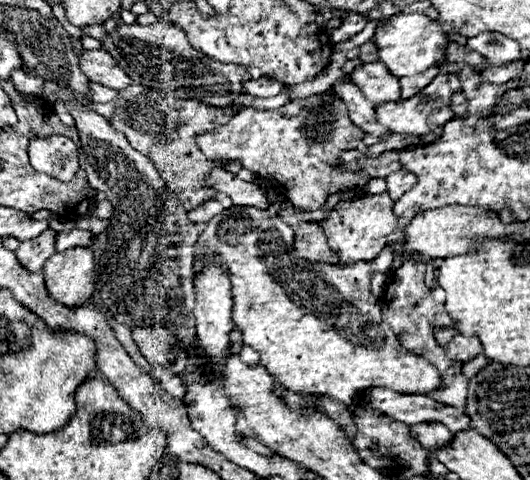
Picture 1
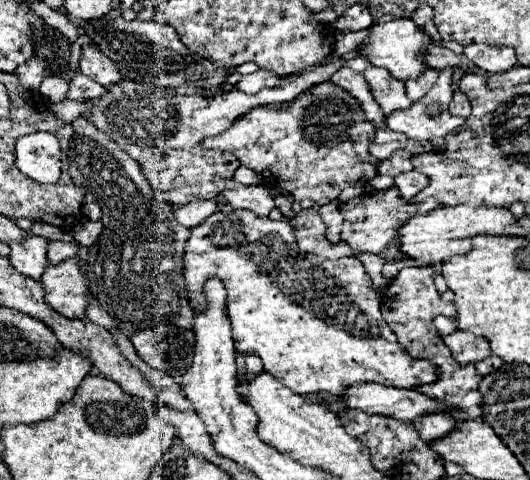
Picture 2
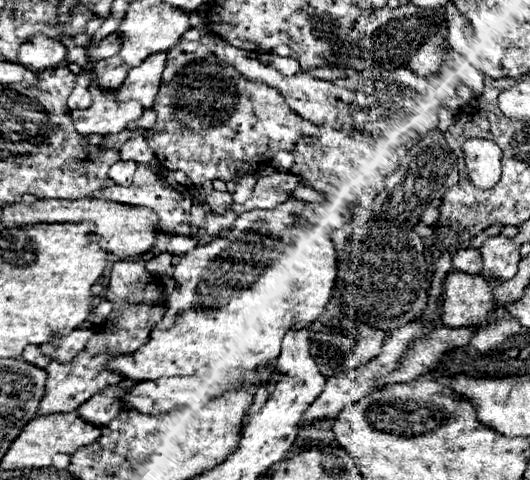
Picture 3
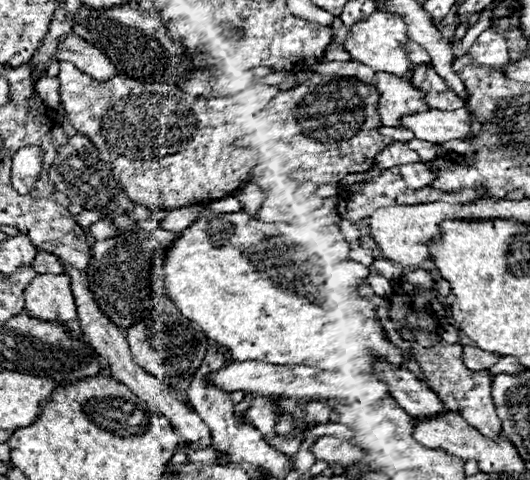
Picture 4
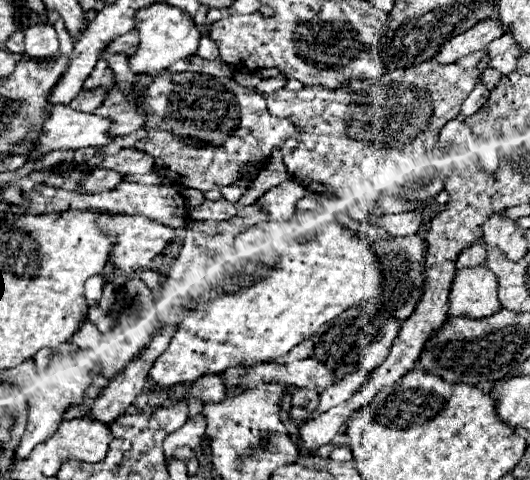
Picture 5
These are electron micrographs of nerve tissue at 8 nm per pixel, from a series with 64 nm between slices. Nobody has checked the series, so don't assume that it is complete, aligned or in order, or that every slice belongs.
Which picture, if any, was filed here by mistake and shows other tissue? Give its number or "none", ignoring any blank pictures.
none

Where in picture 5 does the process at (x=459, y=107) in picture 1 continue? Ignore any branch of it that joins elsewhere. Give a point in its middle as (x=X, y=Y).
(x=86, y=101)

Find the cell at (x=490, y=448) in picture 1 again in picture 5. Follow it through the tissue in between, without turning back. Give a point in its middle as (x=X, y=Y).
(x=81, y=440)

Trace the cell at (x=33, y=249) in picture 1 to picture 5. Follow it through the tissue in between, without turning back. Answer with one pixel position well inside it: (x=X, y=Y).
(x=498, y=233)

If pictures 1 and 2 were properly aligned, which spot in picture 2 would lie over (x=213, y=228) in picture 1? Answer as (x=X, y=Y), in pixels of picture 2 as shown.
(x=207, y=229)

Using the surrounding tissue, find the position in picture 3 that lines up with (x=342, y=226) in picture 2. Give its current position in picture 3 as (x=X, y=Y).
(x=192, y=211)

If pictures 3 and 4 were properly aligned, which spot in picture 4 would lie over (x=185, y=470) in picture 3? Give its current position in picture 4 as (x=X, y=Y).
(x=316, y=456)

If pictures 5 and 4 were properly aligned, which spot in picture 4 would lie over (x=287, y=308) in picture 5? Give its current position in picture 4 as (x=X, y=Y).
(x=235, y=305)

